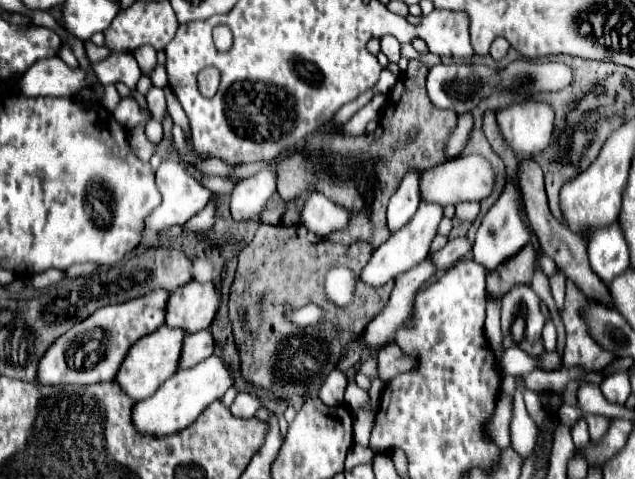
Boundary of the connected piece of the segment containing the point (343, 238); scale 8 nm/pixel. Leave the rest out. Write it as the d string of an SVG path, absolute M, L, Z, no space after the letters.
M411 59L407 71L399 75L391 89L391 101L385 103L379 117L381 125L373 135L349 137L321 129L305 141L303 151L293 153L279 163L277 191L285 199L291 199L299 191L311 187L315 191L323 191L331 201L351 213L347 227L335 235L329 233L325 237L327 241L343 245L369 243L377 249L391 235L385 225L385 209L401 179L409 171L433 167L445 159L445 147L449 135L457 127L459 115L451 109L441 111L433 107L425 91L425 77L427 67L421 61Z

